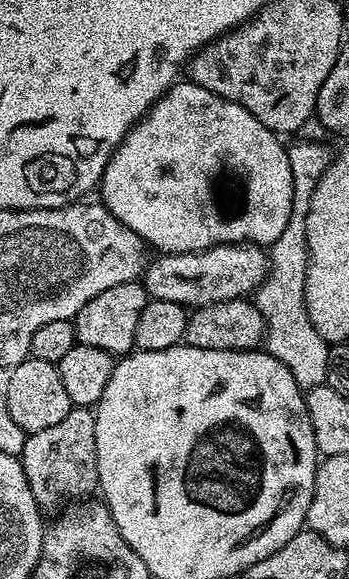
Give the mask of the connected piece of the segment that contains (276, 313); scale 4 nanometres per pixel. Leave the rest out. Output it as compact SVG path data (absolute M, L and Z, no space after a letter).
M303 139L300 143L290 144L287 147L287 156L289 157L289 165L293 169L293 205L295 211L299 213L292 214L289 225L285 225L285 233L281 233L281 237L277 237L277 241L270 244L267 280L253 293L253 302L267 326L265 349L273 357L277 357L277 361L281 361L281 365L285 365L285 369L289 369L289 373L293 373L297 385L302 387L304 392L309 392L314 387L324 386L327 382L325 372L329 370L329 344L321 337L321 333L317 333L313 321L309 321L309 313L305 305L307 238L305 237L305 214L303 213L309 209L313 189L317 189L319 179L325 173L327 166L331 164L333 151L315 139Z

